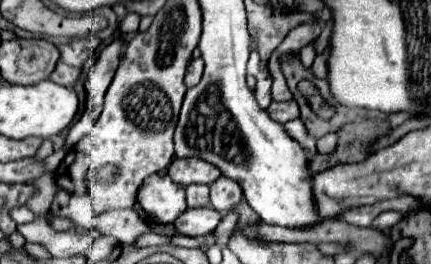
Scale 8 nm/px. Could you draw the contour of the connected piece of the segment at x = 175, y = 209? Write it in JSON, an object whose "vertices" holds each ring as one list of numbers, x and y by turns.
{"vertices":[[167,173,147,177,137,193,137,201,157,223,173,223,187,209,185,187,173,183]]}

